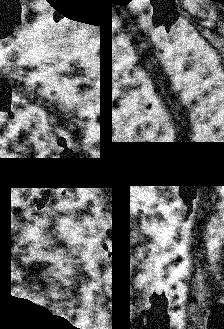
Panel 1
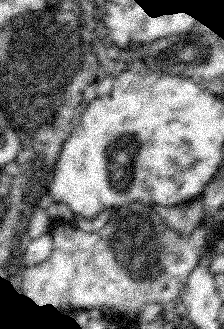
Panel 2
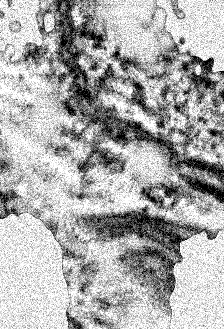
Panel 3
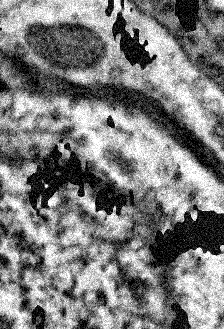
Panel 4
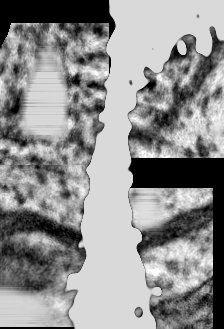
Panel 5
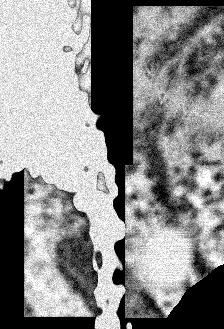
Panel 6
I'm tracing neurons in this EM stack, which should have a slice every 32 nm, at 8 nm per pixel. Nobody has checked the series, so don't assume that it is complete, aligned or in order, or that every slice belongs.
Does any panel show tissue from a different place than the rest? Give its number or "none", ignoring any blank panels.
2

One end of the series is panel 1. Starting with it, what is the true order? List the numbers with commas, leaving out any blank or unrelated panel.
1, 5, 6, 4, 3

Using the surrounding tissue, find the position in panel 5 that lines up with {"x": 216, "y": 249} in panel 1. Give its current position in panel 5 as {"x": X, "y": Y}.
{"x": 24, "y": 244}

